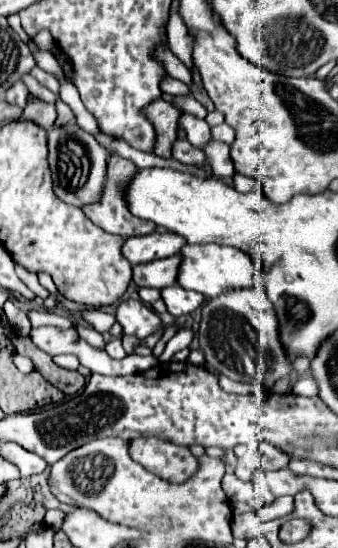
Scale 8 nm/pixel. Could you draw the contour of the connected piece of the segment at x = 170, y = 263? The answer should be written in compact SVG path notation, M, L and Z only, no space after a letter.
M180 254L164 260L134 266L134 282L142 288L146 284L176 284L176 270L180 266Z

